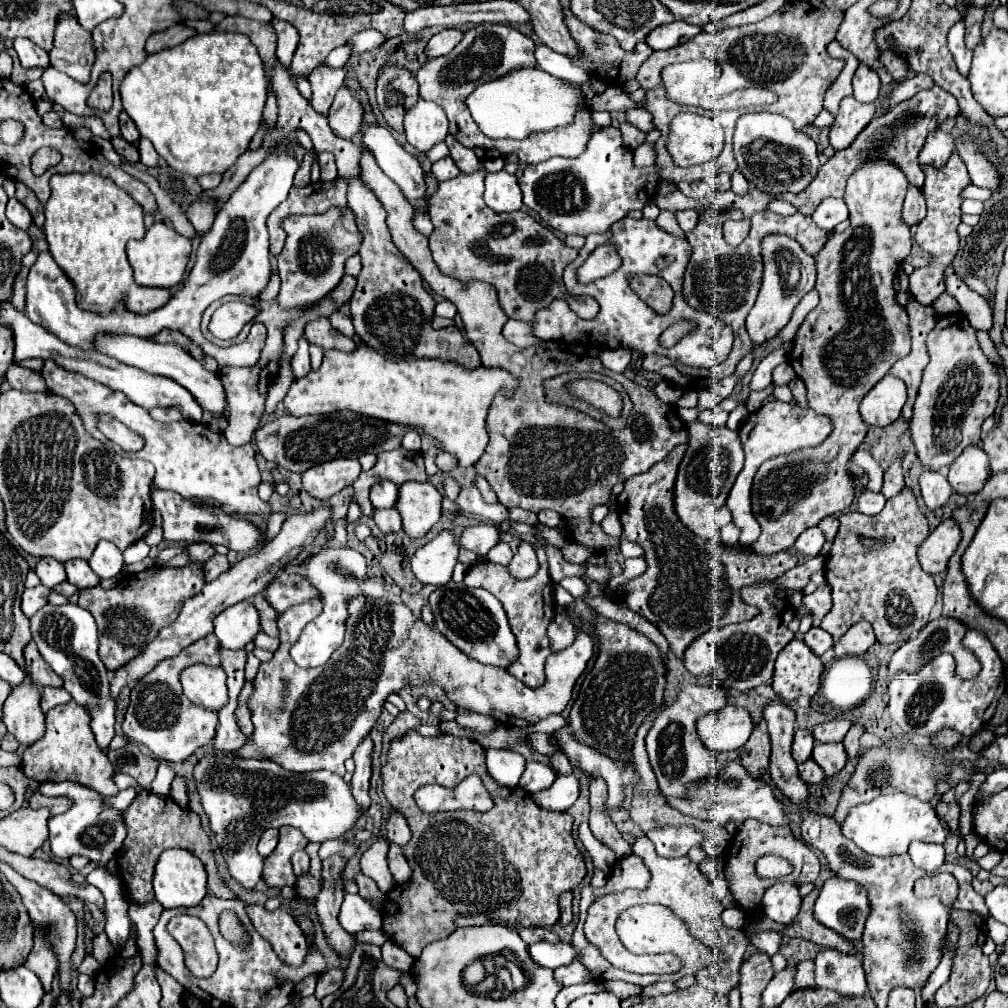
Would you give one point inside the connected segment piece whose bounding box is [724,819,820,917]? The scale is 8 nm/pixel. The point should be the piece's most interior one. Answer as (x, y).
(756, 839)

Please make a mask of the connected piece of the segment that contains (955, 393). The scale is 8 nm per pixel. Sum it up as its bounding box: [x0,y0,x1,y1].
[910,313,1000,473]

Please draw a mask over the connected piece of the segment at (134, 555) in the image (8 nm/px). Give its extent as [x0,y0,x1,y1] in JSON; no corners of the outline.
[124,539,150,567]

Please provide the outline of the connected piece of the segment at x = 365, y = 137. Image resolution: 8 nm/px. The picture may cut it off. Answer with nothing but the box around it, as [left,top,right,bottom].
[362,123,434,235]

